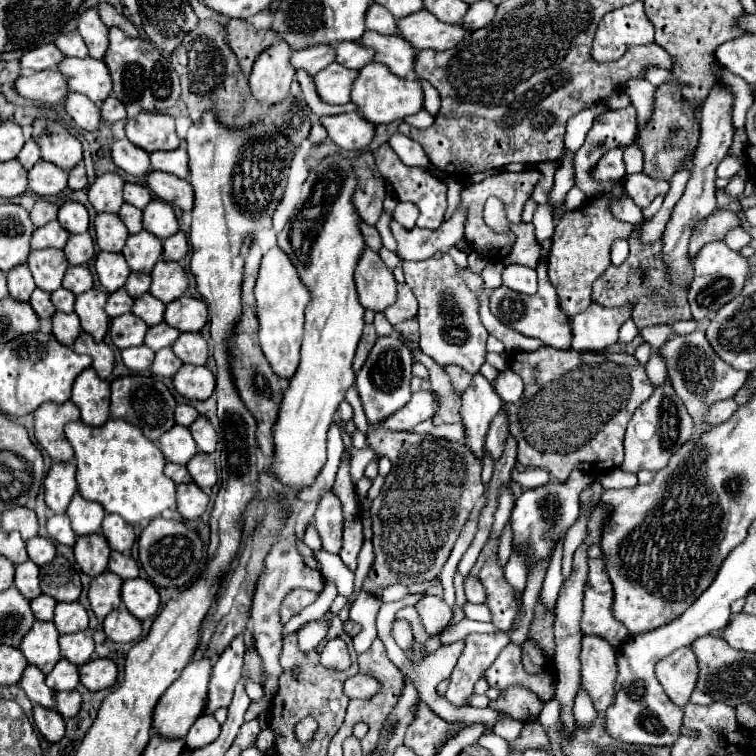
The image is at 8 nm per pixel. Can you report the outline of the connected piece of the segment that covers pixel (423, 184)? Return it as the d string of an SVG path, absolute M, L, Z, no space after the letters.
M388 143L380 145L374 157L376 157L378 171L392 183L394 193L398 195L398 199L410 201L410 203L414 203L420 209L420 217L418 217L416 225L431 230L438 229L446 211L446 191L448 191L446 183L440 181L432 171L426 171L422 167L408 167L408 165L404 165Z

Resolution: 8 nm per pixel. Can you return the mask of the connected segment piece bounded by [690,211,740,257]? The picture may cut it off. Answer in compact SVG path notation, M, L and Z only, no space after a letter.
M716 211L710 217L706 217L704 221L700 221L694 231L692 231L692 239L690 239L690 257L696 257L696 253L710 241L720 241L724 239L726 231L740 225L738 217L730 211Z

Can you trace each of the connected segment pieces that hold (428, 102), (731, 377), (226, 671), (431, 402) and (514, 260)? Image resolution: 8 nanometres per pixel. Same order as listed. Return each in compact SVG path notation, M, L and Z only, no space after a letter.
M416 79L420 85L422 85L422 93L424 93L424 109L432 115L438 113L440 109L440 95L434 87L430 87L430 83L426 83L424 79Z
M694 331L688 335L676 335L674 339L666 341L658 349L658 355L664 359L666 369L668 369L668 379L672 383L674 391L684 401L688 413L692 415L692 419L696 423L694 427L698 433L704 433L706 429L710 429L710 425L700 425L708 407L720 399L734 397L748 377L746 371L738 371L738 369L730 367L726 361L722 361L716 355L702 331Z
M242 635L236 637L212 667L212 677L208 685L208 703L204 713L212 715L218 707L228 707L234 695L234 687L242 677L244 665L244 641Z
M418 391L412 393L410 403L406 403L406 407L402 407L402 411L396 411L394 415L390 415L390 419L382 421L384 429L390 431L412 431L414 425L432 419L438 411L438 399L434 391Z
M518 223L516 229L516 243L510 251L510 255L503 258L504 265L518 264L536 268L539 264L540 245L534 235L532 223Z

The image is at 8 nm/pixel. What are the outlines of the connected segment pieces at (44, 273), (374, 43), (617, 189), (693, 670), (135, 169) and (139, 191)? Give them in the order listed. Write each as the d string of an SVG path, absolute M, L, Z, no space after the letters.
M40 249L30 253L28 267L32 271L36 285L52 293L62 285L68 261L60 249Z
M366 31L358 43L374 49L374 61L386 65L394 75L406 77L414 71L416 49L410 47L410 43L406 43L400 35L380 35L376 31Z
M619 182L614 185L612 190L602 193L600 197L590 201L592 205L596 203L596 207L600 207L602 213L586 213L588 205L582 205L574 211L566 213L556 227L556 233L554 233L554 239L552 239L552 249L550 249L550 255L548 255L548 275L550 275L552 285L558 291L560 307L568 315L578 315L578 311L586 311L586 307L592 303L590 301L592 283L610 265L610 245L612 245L612 241L614 239L628 239L632 229L634 229L632 225L622 223L608 213L612 199L616 201L615 198L622 195L624 191L623 184Z
M680 647L672 655L656 663L656 679L664 687L666 695L680 707L684 707L696 687L698 665L690 647Z
M118 139L112 143L110 147L110 155L112 161L126 171L128 175L136 175L136 177L144 177L150 171L150 157L146 151L142 151L140 147L136 147L134 143L130 143L128 139Z
M126 183L124 185L124 199L126 203L138 207L138 209L144 209L150 201L152 201L152 195L148 191L148 187L144 185L138 185L138 183Z

